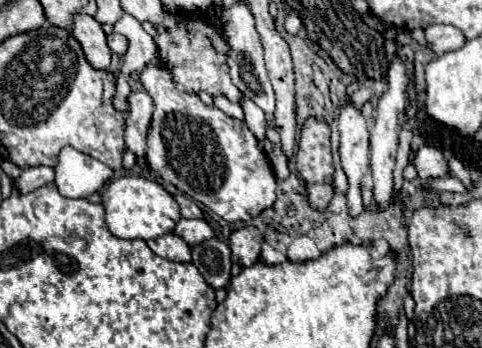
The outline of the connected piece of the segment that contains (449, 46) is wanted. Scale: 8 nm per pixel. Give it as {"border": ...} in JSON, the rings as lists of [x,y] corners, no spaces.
{"border":[[[433,24],[425,28],[425,38],[427,38],[427,46],[437,54],[445,54],[451,50],[459,50],[465,44],[465,36],[463,32],[459,32],[459,28],[455,26],[447,26],[447,24]]]}

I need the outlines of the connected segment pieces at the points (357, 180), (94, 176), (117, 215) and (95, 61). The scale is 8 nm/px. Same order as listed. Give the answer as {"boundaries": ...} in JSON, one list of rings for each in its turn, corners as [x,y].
{"boundaries":[[[[351,100],[339,112],[339,136],[341,136],[341,166],[349,178],[349,212],[353,216],[363,212],[361,202],[361,178],[369,170],[369,130],[367,120]]],[[[67,146],[55,166],[55,184],[67,198],[87,198],[99,192],[113,178],[113,170],[103,162]]],[[[143,176],[115,178],[105,186],[101,196],[103,196],[103,206],[105,206],[107,226],[111,234],[117,238],[127,238],[127,240],[159,238],[167,232],[173,232],[173,228],[181,220],[179,204],[175,202],[175,198],[161,184],[147,180]]],[[[79,14],[73,24],[73,36],[79,40],[83,46],[83,52],[89,60],[89,64],[97,70],[107,70],[111,62],[111,50],[105,40],[105,32],[101,24],[89,16],[89,14]]]]}

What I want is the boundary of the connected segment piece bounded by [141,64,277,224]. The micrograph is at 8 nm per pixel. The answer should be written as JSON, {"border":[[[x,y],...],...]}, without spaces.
{"border":[[[149,64],[141,72],[141,84],[155,100],[151,136],[147,138],[151,170],[227,222],[249,224],[251,218],[273,206],[277,198],[275,174],[245,122],[205,106],[197,94],[179,92],[167,68],[159,68],[159,64]]]}

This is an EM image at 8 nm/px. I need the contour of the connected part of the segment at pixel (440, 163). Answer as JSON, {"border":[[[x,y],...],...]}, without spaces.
{"border":[[[423,146],[415,156],[415,168],[419,172],[419,178],[447,178],[449,166],[439,148]]]}

